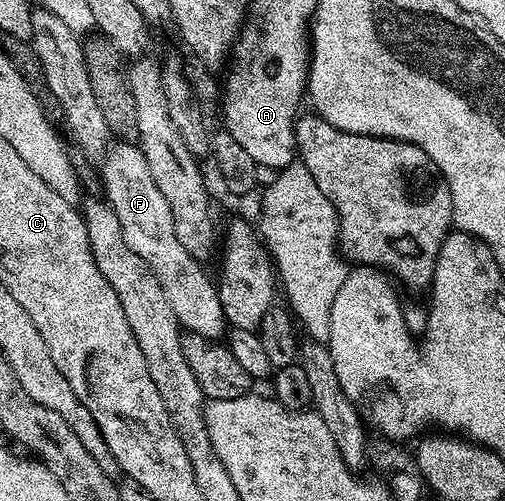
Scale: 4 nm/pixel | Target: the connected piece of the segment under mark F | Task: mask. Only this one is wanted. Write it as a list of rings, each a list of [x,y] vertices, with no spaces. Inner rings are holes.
[[[133,142],[110,143],[105,149],[101,164],[101,178],[105,182],[104,199],[115,210],[115,215],[119,218],[119,226],[123,230],[123,242],[147,262],[151,274],[163,286],[163,294],[167,298],[167,303],[171,305],[171,310],[175,310],[175,318],[185,332],[196,332],[198,336],[206,338],[217,338],[226,331],[227,317],[221,298],[219,288],[216,283],[209,281],[208,276],[201,268],[202,265],[191,254],[187,254],[187,249],[179,243],[179,238],[175,238],[175,222],[171,222],[171,206],[167,206],[167,198],[163,198],[159,186],[155,186],[155,178],[151,178],[151,170],[147,167],[147,158],[143,158],[140,147]]]

